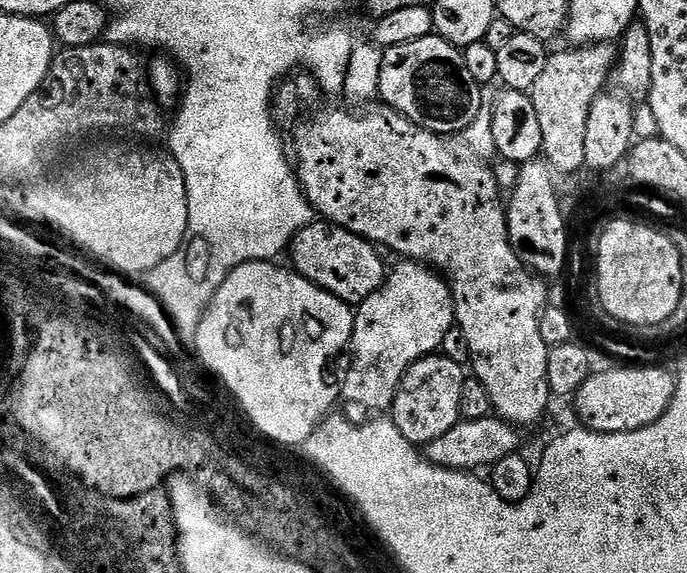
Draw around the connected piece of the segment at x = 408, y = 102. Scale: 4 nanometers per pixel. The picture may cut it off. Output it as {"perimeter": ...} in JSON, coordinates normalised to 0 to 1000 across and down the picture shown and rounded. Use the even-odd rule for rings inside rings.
{"perimeter":[[[642,63],[608,66],[608,73],[585,73],[585,80],[559,86],[552,173],[597,213],[642,241],[656,230],[674,234],[696,206],[702,180],[702,148],[690,143],[678,122],[675,94]]]}

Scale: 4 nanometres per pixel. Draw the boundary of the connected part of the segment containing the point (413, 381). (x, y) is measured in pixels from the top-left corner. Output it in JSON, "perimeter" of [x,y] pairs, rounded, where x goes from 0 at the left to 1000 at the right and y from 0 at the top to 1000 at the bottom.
{"perimeter":[[[643,618],[617,621],[591,646],[568,714],[568,731],[574,736],[574,743],[579,743],[588,768],[594,768],[603,778],[622,778],[626,771],[632,771],[632,764],[643,764],[643,757],[661,750],[661,743],[671,735],[672,674],[678,661],[675,647],[678,649],[677,637],[655,632],[655,625]]]}

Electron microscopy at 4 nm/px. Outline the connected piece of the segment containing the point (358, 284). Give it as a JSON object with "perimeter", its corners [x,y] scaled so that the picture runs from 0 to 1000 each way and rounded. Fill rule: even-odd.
{"perimeter":[[[470,380],[445,393],[438,405],[424,414],[424,440],[424,466],[435,482],[444,482],[453,496],[461,496],[469,506],[486,513],[486,520],[504,532],[523,534],[559,497],[562,466],[549,428],[498,394],[479,391]]]}

